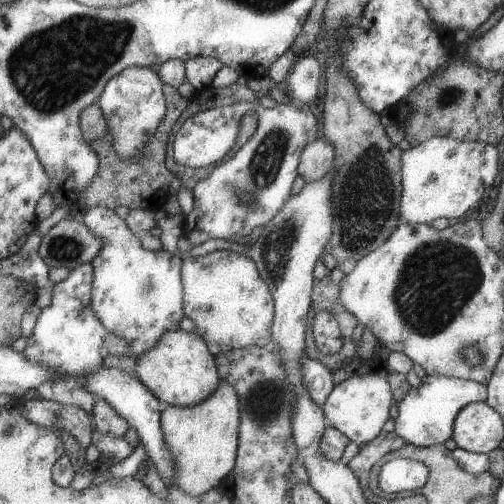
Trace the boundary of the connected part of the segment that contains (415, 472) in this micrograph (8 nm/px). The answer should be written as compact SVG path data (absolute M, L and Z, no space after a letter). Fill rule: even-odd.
M399 457L388 460L379 468L378 486L383 492L399 494L421 488L427 482L428 468L421 462Z

